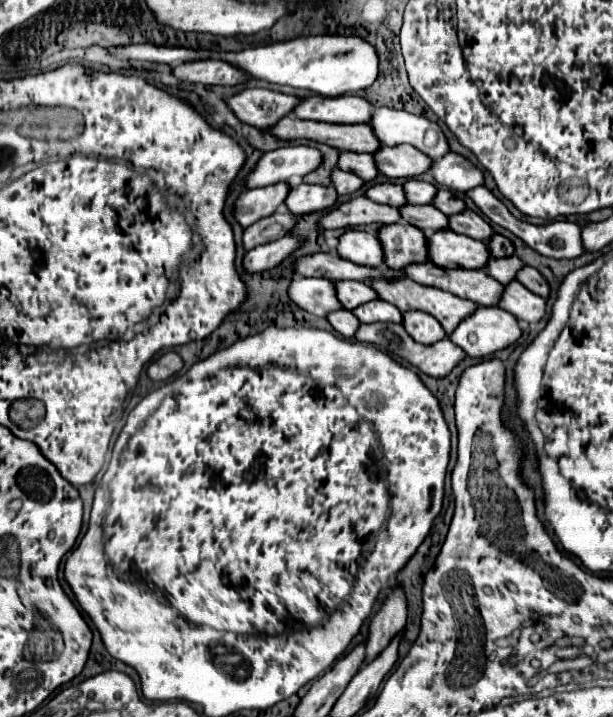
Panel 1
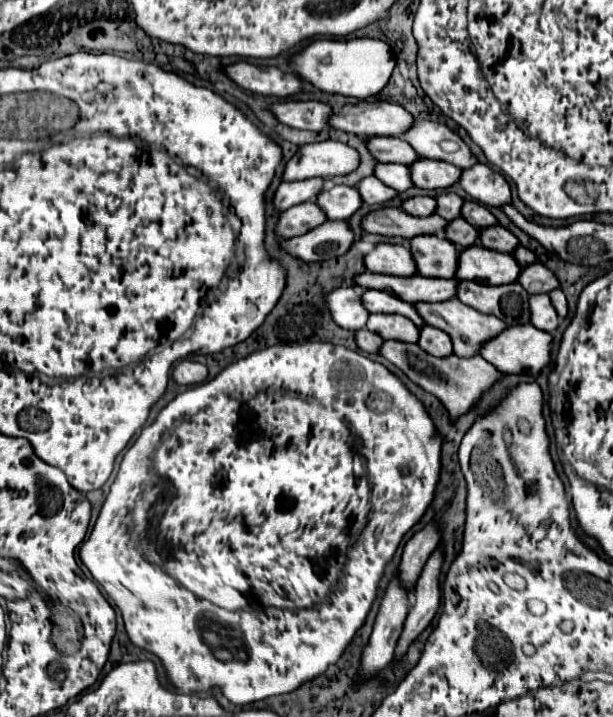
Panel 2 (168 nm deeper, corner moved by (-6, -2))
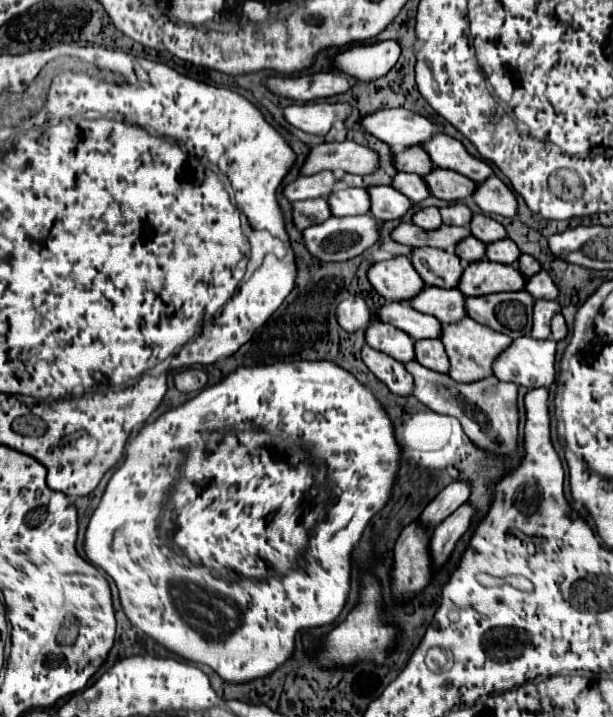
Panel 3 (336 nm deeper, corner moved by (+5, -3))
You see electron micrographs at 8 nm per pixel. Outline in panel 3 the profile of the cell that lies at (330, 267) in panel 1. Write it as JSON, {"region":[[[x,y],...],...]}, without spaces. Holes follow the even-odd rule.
{"region":[[[424,287],[424,291],[420,291],[416,299],[410,299],[408,305],[436,317],[440,323],[454,323],[466,315],[464,295],[460,295],[456,289]]]}

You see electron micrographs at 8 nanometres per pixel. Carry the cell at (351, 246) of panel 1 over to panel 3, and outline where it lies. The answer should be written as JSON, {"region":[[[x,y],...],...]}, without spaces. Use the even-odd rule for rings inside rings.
{"region":[[[392,257],[370,265],[368,279],[372,287],[392,301],[408,301],[424,289],[424,281],[412,267],[408,257]]]}

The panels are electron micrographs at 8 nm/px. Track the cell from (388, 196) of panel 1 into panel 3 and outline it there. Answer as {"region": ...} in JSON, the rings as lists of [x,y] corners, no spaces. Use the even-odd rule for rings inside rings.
{"region":[[[422,207],[420,211],[414,213],[412,223],[422,229],[436,229],[442,225],[442,219],[440,219],[440,213],[436,207]]]}

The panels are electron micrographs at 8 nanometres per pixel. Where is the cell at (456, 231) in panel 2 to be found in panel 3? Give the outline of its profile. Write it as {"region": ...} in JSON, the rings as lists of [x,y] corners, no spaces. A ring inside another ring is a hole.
{"region":[[[468,235],[468,239],[460,241],[456,245],[456,255],[464,261],[464,263],[470,263],[470,261],[478,261],[484,257],[484,243],[478,241],[476,237]]]}

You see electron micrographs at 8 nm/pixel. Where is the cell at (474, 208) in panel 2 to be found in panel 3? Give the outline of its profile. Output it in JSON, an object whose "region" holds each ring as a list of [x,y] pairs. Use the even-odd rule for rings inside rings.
{"region":[[[482,213],[472,215],[472,219],[470,219],[470,223],[468,223],[468,229],[470,229],[470,233],[472,233],[476,239],[480,239],[482,243],[492,243],[494,239],[498,241],[498,239],[506,237],[504,227],[502,227],[498,221],[494,221],[494,219],[490,219],[490,217],[482,215]]]}

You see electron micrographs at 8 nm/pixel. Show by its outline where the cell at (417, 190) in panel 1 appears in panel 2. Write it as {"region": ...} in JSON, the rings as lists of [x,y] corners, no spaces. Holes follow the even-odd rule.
{"region":[[[443,192],[441,196],[437,196],[437,214],[447,218],[447,220],[455,220],[461,216],[461,208],[463,208],[465,200],[453,192]]]}

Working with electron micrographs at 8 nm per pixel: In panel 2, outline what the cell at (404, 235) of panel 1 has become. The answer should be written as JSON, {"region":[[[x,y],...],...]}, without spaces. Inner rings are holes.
{"region":[[[419,236],[411,240],[411,252],[421,276],[455,278],[459,248],[441,236]]]}

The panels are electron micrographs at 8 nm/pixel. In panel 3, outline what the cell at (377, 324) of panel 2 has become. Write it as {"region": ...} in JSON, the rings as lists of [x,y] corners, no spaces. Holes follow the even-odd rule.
{"region":[[[370,321],[366,329],[366,343],[376,351],[394,357],[396,361],[406,363],[414,359],[414,339],[388,323]]]}

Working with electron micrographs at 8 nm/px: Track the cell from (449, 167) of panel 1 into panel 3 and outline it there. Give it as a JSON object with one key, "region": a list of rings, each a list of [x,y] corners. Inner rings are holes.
{"region":[[[490,175],[484,183],[476,183],[472,199],[484,213],[496,213],[502,217],[516,215],[516,197],[496,175]]]}

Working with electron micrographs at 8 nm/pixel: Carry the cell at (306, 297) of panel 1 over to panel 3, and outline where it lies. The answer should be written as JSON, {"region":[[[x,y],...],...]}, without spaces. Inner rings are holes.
{"region":[[[348,297],[348,299],[344,299],[338,305],[336,321],[348,333],[364,329],[368,325],[368,321],[370,321],[370,309],[364,303],[364,299],[360,299],[360,297]]]}

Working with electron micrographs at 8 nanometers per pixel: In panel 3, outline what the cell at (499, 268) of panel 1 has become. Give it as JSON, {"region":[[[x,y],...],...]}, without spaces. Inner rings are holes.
{"region":[[[538,271],[536,275],[528,277],[528,283],[524,285],[524,289],[534,299],[556,299],[558,297],[558,289],[546,271]]]}

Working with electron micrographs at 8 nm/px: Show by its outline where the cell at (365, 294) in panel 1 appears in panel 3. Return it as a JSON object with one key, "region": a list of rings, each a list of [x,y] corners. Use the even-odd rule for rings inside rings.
{"region":[[[386,303],[376,309],[376,315],[380,321],[408,333],[412,339],[440,337],[440,321],[436,317],[420,313],[408,305],[404,307],[404,303]]]}

